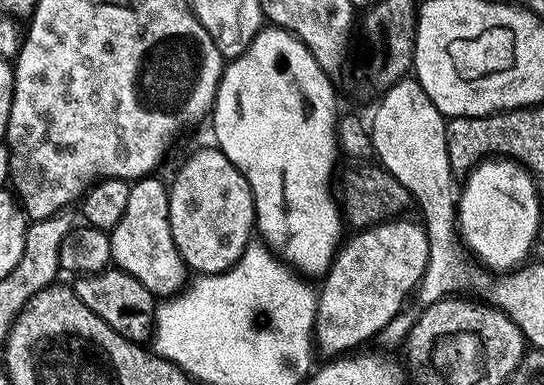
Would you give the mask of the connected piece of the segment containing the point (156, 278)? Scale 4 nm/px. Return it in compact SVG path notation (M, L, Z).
M157 177L137 179L131 184L126 211L115 228L110 231L112 243L111 262L120 270L138 277L146 289L157 297L171 297L185 286L184 258L174 245L170 229L170 209L168 208L168 187Z

